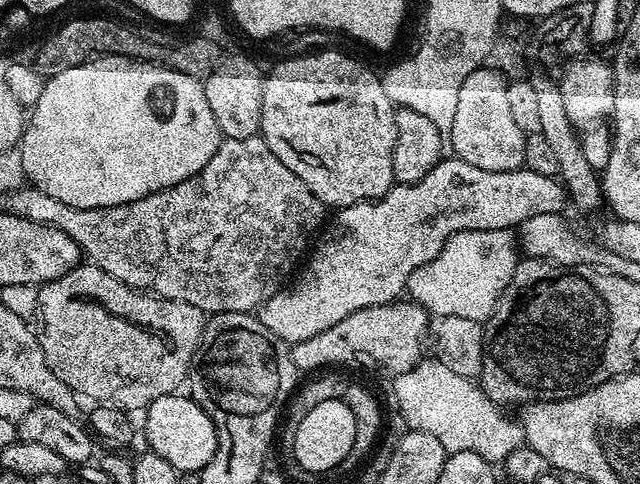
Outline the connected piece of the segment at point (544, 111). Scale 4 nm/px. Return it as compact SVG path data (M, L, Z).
M535 76L531 78L531 83L538 91L539 112L542 122L539 133L546 135L546 140L550 142L551 149L558 155L560 167L558 177L570 198L571 204L573 201L578 210L586 213L596 210L600 205L602 207L604 200L601 178L598 176L598 170L590 167L590 163L586 163L586 155L582 155L579 136L570 121L566 119L566 107L563 106L562 91L559 84L554 83L548 77Z

